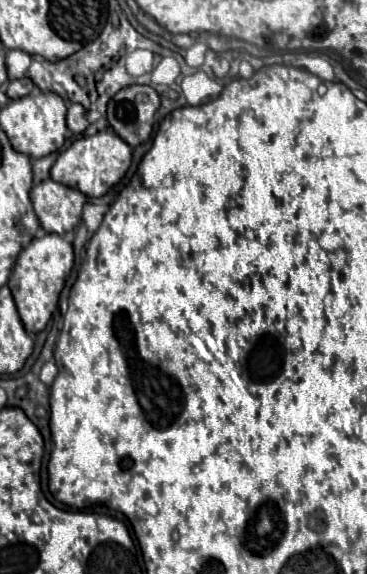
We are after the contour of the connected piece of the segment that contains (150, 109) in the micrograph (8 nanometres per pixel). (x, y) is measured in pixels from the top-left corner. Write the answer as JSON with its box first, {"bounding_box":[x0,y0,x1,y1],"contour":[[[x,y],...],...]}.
{"bounding_box":[107,86,159,146],"contour":[[[129,86],[119,90],[107,106],[109,126],[129,144],[139,146],[151,138],[153,116],[159,108],[159,94],[151,86]]]}

